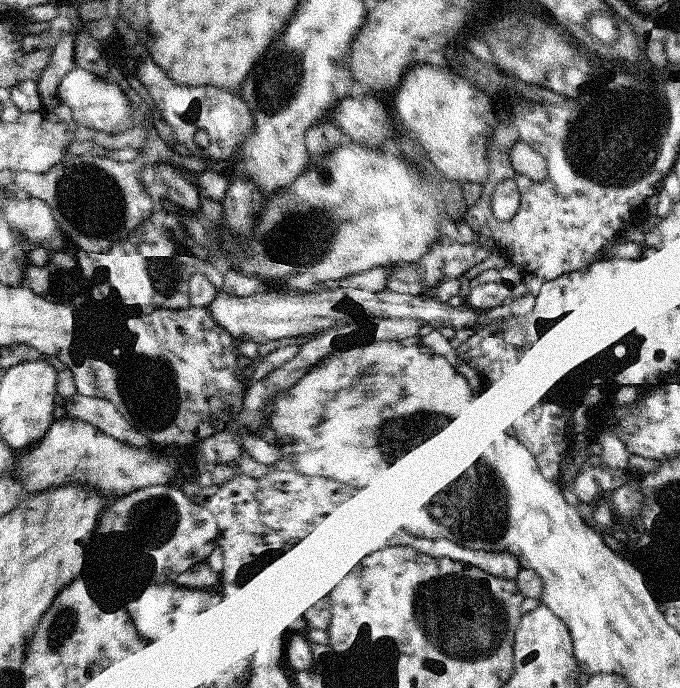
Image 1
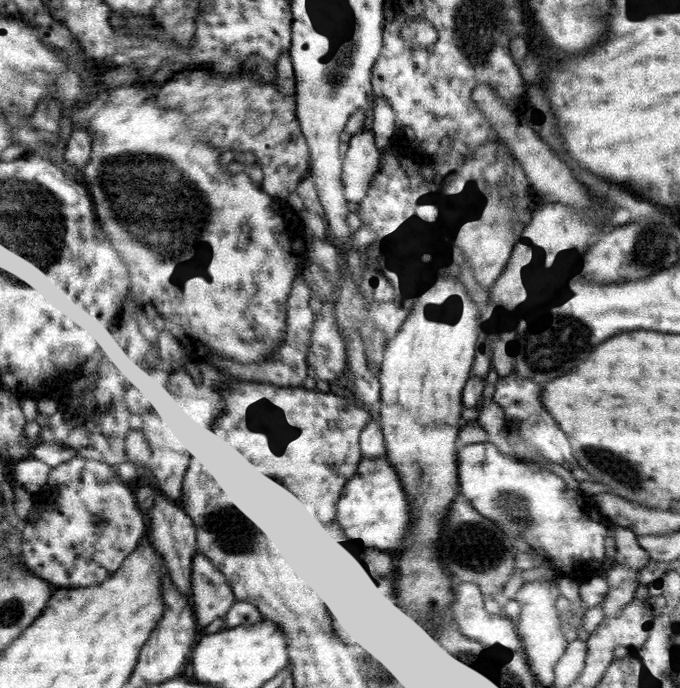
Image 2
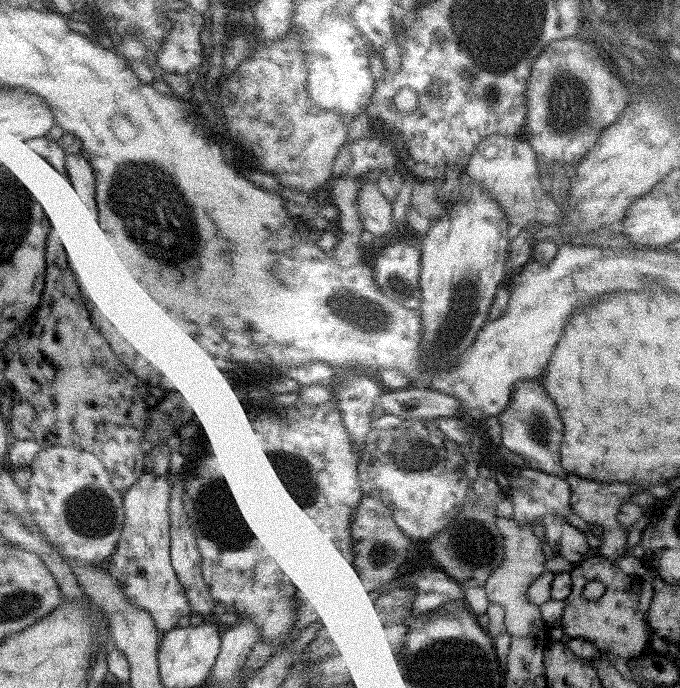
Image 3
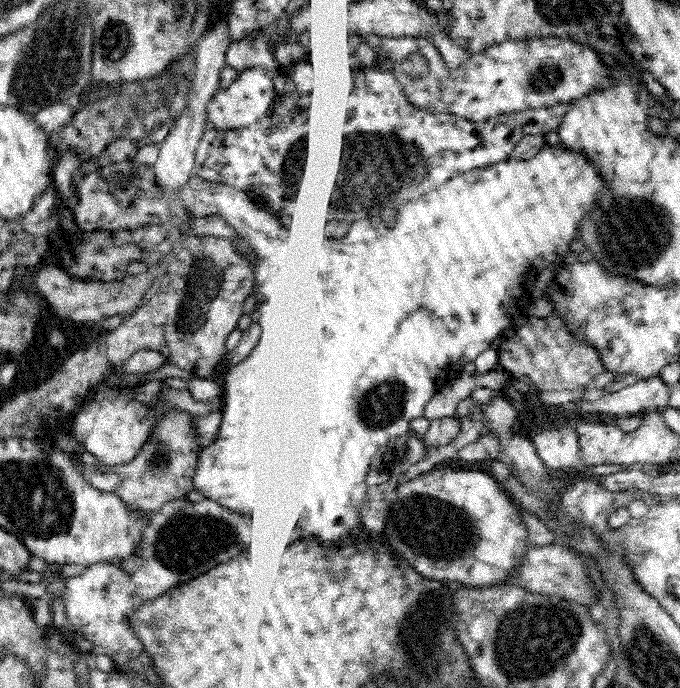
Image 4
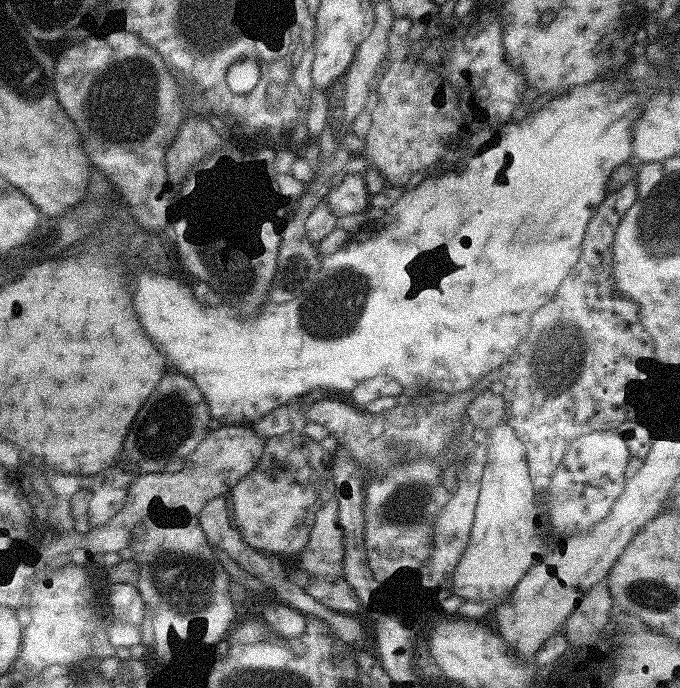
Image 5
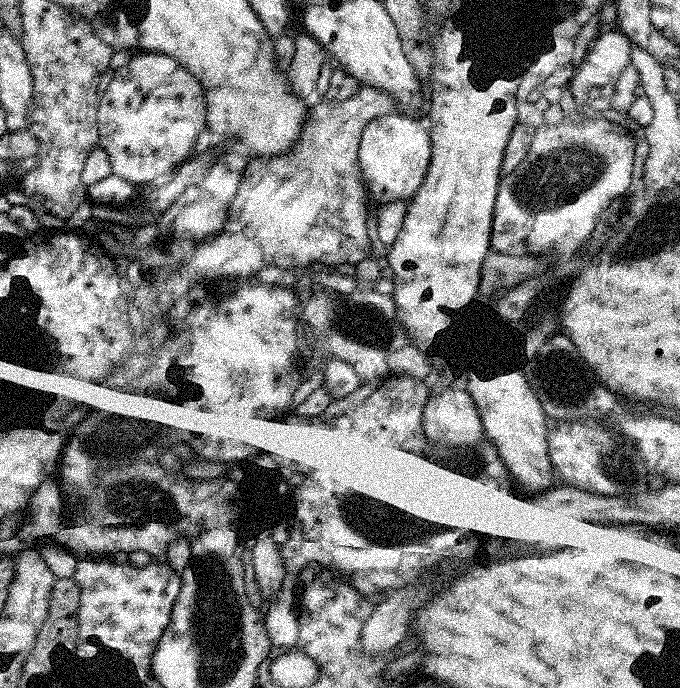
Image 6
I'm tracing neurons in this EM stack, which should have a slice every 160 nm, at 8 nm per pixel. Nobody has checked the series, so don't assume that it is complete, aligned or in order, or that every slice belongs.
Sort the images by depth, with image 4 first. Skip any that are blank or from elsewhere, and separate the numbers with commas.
4, 5, 3, 1, 2, 6

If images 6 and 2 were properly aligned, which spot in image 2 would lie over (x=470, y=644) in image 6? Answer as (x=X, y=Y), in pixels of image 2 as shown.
(x=558, y=83)

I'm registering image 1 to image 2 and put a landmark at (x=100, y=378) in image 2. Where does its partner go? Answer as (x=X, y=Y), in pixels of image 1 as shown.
(x=286, y=509)

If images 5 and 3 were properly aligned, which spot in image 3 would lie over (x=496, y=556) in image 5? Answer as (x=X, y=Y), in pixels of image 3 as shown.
(x=155, y=568)

